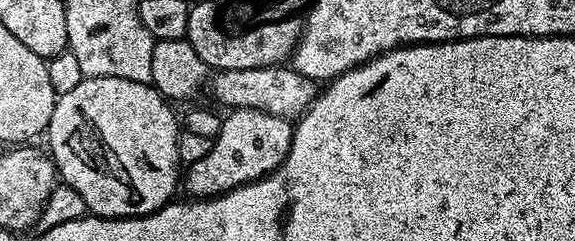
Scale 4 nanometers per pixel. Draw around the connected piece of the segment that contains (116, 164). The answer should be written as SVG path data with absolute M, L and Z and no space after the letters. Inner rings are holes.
M89 77L77 85L74 90L69 90L69 94L61 94L55 101L53 118L49 122L45 133L46 147L49 149L51 158L55 161L56 171L62 183L67 184L81 198L87 206L87 211L93 216L102 216L104 220L128 220L134 216L148 216L157 210L161 210L166 204L172 203L176 195L175 187L181 184L181 165L177 154L177 142L181 131L181 120L173 109L172 101L155 89L154 84L145 82L130 81L126 78L117 77Z

